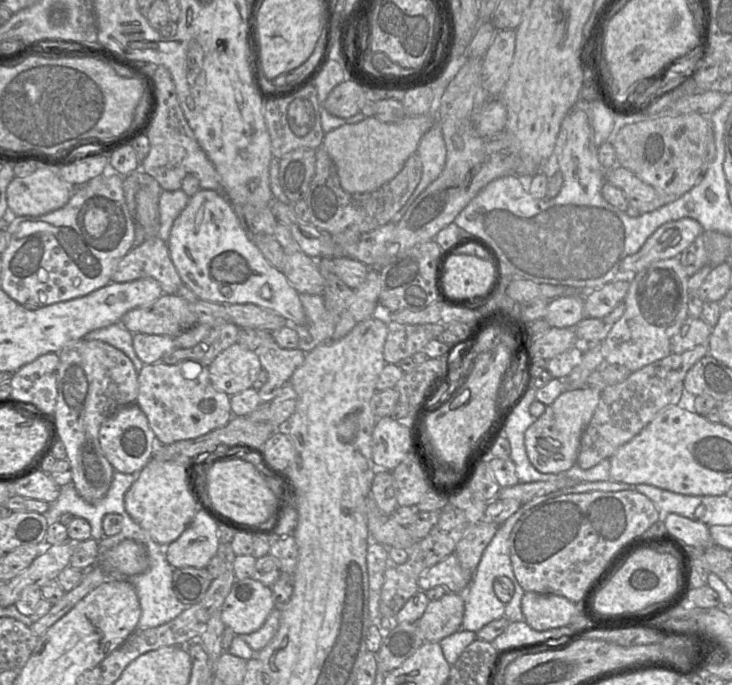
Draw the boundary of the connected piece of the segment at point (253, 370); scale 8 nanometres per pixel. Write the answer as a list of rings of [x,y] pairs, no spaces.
[[[237,342],[218,354],[208,370],[212,385],[232,396],[252,388],[262,366],[253,351]]]

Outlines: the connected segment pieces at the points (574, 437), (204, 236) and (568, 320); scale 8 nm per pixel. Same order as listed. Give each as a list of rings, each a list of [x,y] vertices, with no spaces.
[[[566,388],[524,433],[526,453],[532,465],[544,474],[561,473],[576,462],[582,434],[598,405],[601,391],[590,388]]]
[[[201,189],[192,197],[174,221],[167,240],[172,262],[183,282],[199,299],[219,304],[254,304],[283,316],[289,324],[303,325],[307,317],[299,293],[285,275],[273,267],[250,241],[233,211],[232,204],[222,192]]]
[[[573,294],[548,303],[545,319],[550,327],[574,328],[584,318],[584,298]]]

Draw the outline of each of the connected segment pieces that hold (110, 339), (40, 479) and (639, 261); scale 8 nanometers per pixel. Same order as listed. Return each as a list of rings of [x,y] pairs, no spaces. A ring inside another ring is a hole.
[[[120,322],[87,333],[82,339],[100,340],[121,350],[132,361],[134,368],[139,373],[144,363],[138,358],[133,347],[133,333],[127,330]]]
[[[42,470],[9,484],[9,486],[11,496],[19,495],[48,503],[54,502],[60,494],[60,486]]]
[[[691,218],[667,222],[655,230],[638,252],[622,261],[620,271],[637,273],[653,262],[678,257],[702,231],[702,226]]]

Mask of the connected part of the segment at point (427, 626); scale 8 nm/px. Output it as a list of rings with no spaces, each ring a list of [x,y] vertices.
[[[447,591],[440,599],[429,601],[417,623],[425,642],[439,642],[461,629],[463,617],[463,594]]]

